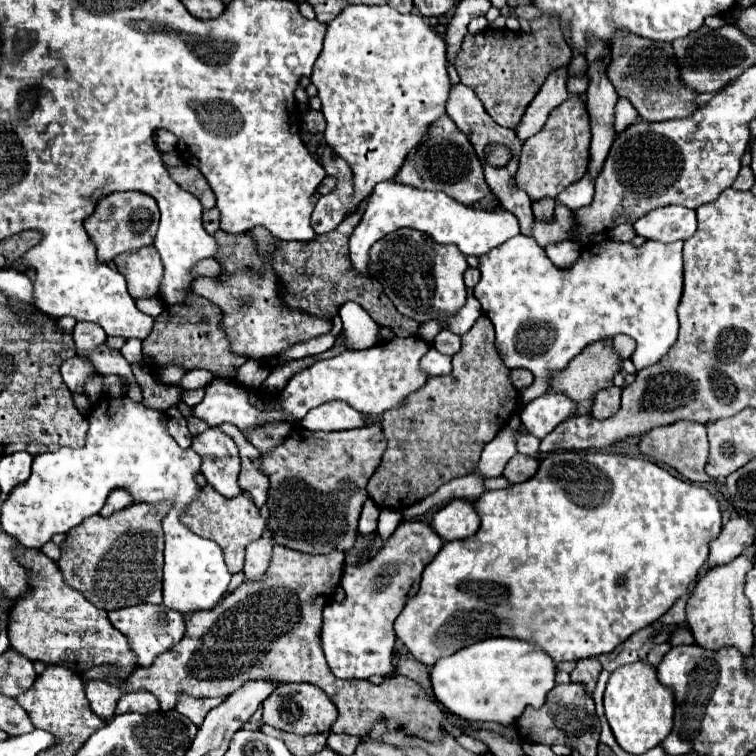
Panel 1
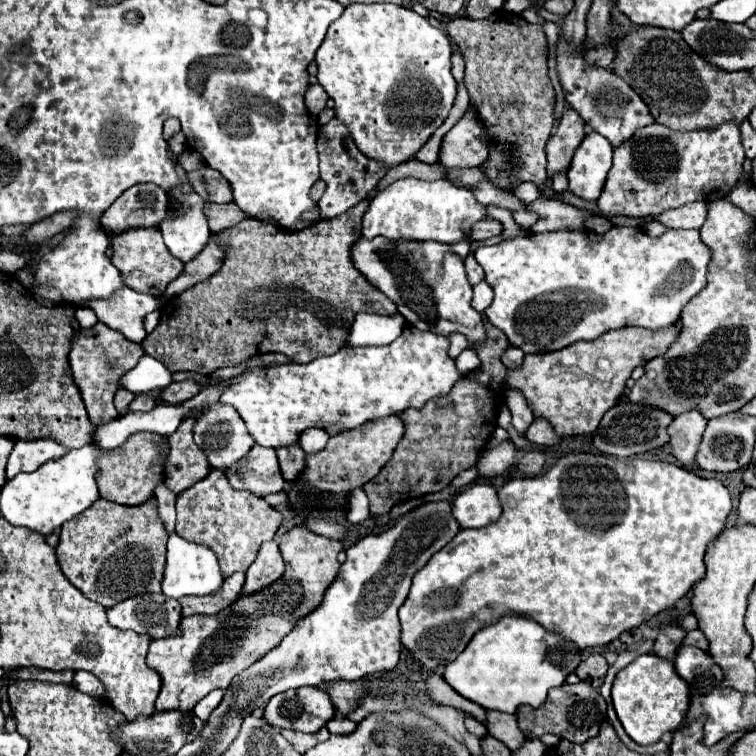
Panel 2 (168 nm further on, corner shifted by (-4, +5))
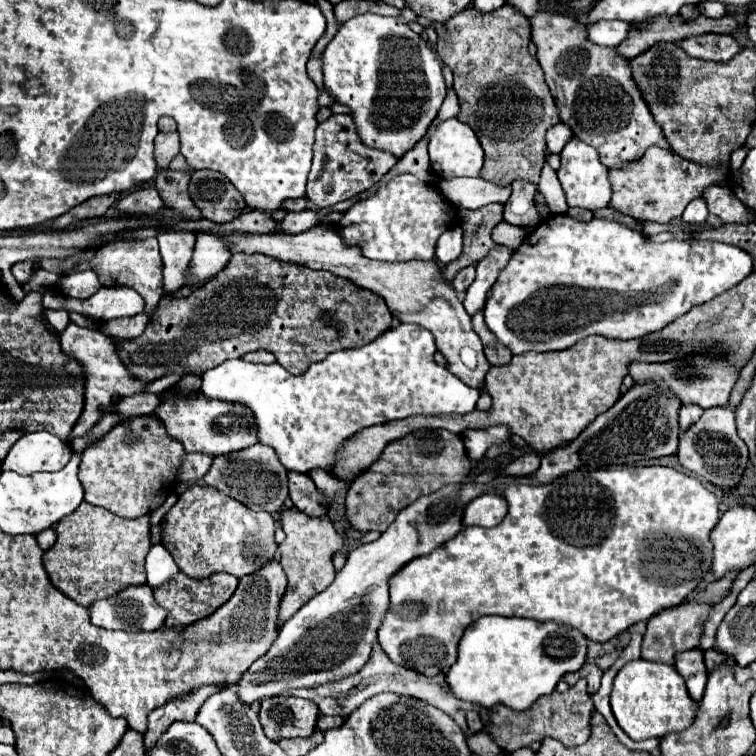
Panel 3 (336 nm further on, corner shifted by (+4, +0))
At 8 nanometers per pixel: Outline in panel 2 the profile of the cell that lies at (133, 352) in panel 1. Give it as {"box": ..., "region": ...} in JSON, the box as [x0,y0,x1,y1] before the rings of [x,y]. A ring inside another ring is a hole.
{"box":[80,287,160,343],"region":[[[120,287],[112,299],[92,299],[92,303],[80,303],[88,305],[98,317],[100,323],[120,331],[128,341],[142,343],[146,337],[144,331],[144,317],[160,307],[158,299],[148,293],[132,291],[130,287]]]}

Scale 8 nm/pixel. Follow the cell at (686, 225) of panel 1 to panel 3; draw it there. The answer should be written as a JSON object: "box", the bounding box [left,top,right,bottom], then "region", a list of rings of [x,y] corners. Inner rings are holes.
{"box":[680,198,708,224],"region":[[[696,198],[686,206],[680,220],[686,224],[702,224],[706,220],[706,216],[708,216],[708,208],[706,208],[704,198]]]}

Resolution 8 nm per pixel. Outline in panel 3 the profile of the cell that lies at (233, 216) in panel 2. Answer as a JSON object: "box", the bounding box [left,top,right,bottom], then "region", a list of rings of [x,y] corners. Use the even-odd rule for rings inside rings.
{"box":[154,170,202,220],"region":[[[160,170],[154,178],[154,186],[160,192],[160,198],[164,200],[166,208],[176,210],[180,216],[188,220],[200,220],[202,212],[194,206],[194,202],[188,196],[188,182],[188,174],[174,170]]]}

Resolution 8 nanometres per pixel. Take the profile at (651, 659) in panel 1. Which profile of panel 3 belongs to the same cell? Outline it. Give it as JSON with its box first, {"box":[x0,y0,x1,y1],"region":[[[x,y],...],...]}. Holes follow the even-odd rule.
{"box":[642,574,736,664],"region":[[[736,574],[726,576],[724,580],[710,582],[708,588],[704,592],[700,592],[694,600],[686,600],[686,602],[670,608],[670,610],[662,610],[656,616],[652,616],[648,620],[648,630],[646,630],[644,642],[642,642],[642,658],[644,660],[652,660],[652,662],[674,664],[674,654],[676,652],[684,652],[684,650],[698,648],[698,638],[700,638],[700,632],[702,632],[702,624],[704,624],[704,620],[708,616],[708,608],[724,598],[724,594],[732,586],[734,576]]]}

